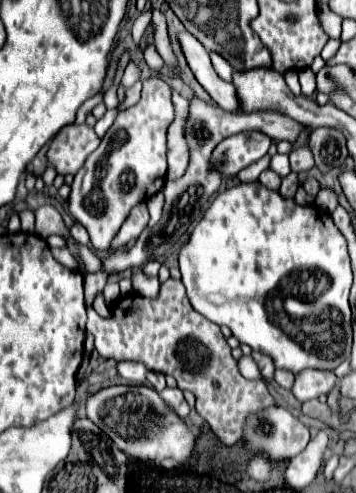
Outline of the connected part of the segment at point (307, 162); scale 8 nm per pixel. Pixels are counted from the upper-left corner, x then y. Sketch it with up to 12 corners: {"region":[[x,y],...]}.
{"region":[[307,145],[293,149],[291,169],[295,173],[315,167]]}

